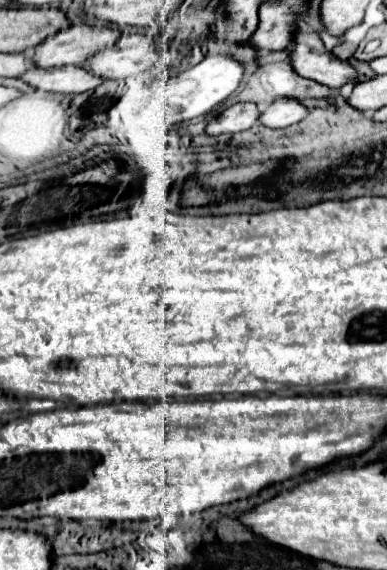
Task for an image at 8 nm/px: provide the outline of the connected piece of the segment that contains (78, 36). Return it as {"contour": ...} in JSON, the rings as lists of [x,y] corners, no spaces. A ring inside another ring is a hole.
{"contour":[[[71,27],[49,37],[45,43],[31,51],[37,67],[59,67],[59,65],[79,65],[91,51],[99,47],[111,47],[115,39],[121,39],[123,31],[107,27]]]}

